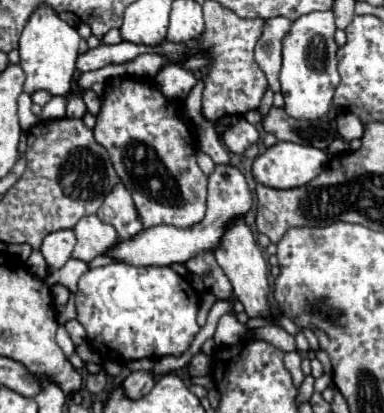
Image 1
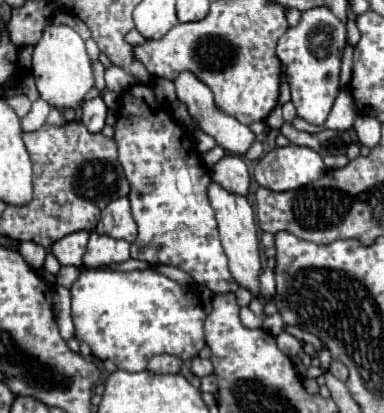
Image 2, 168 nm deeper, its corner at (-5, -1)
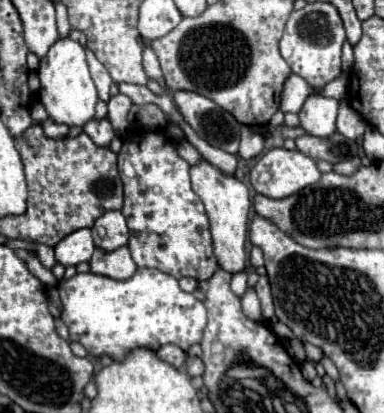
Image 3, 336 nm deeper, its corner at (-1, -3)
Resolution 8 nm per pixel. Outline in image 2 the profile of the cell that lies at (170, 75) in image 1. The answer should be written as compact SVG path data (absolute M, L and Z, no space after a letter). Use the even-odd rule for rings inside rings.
M188 71L180 73L180 75L176 77L174 85L176 85L176 97L188 107L188 111L190 111L190 115L194 117L196 125L198 125L204 133L208 133L210 137L214 137L216 143L218 143L222 149L226 149L226 151L230 151L230 153L234 153L234 155L244 155L252 143L260 141L260 137L254 135L248 125L242 125L242 123L236 121L234 117L230 117L230 115L226 115L226 113L220 113L220 109L216 109L216 105L214 105L214 101L212 101L212 91L210 91L194 73L188 73Z

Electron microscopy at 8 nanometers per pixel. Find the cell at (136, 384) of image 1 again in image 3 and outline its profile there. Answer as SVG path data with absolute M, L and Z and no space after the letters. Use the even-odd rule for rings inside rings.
M164 345L164 347L160 347L158 355L160 355L160 359L164 359L170 365L174 365L176 369L180 369L184 365L184 361L186 361L184 351L180 347L176 347L176 345Z

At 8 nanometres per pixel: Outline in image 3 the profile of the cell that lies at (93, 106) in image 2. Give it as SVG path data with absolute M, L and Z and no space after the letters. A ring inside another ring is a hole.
M92 119L88 127L84 127L84 133L98 145L98 147L108 147L110 141L114 139L114 129L108 119Z

